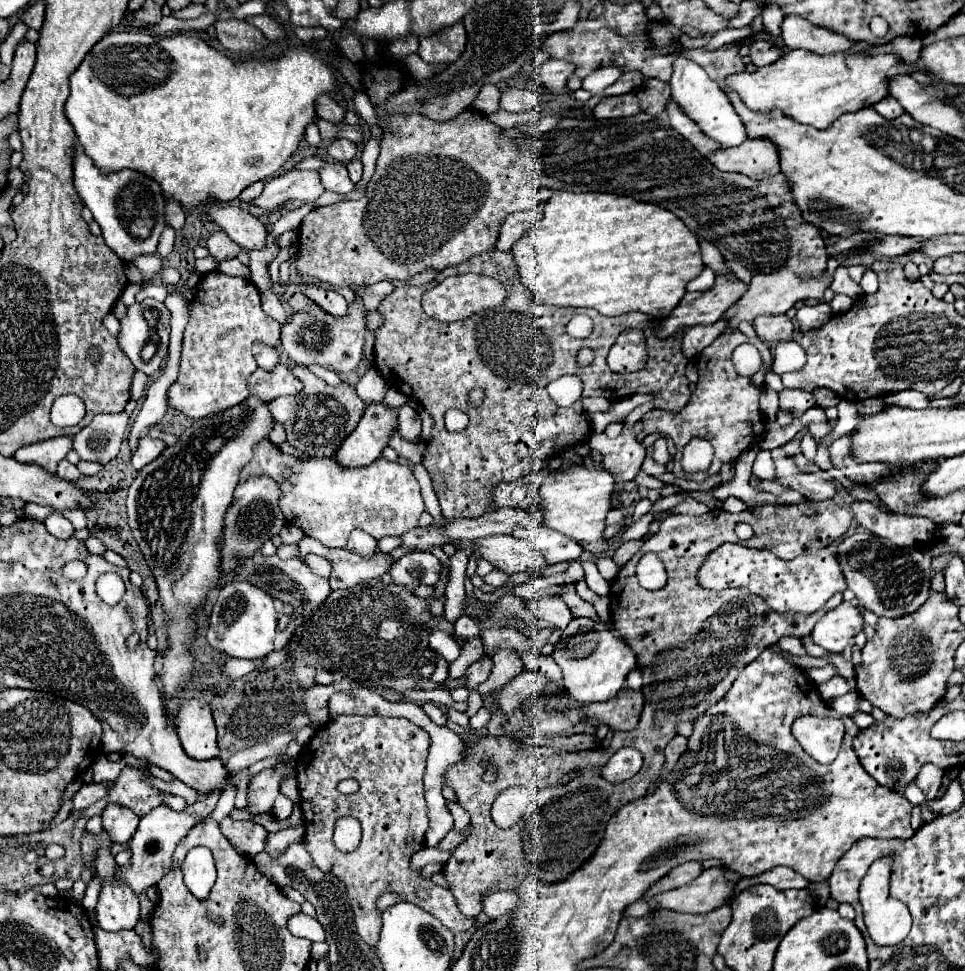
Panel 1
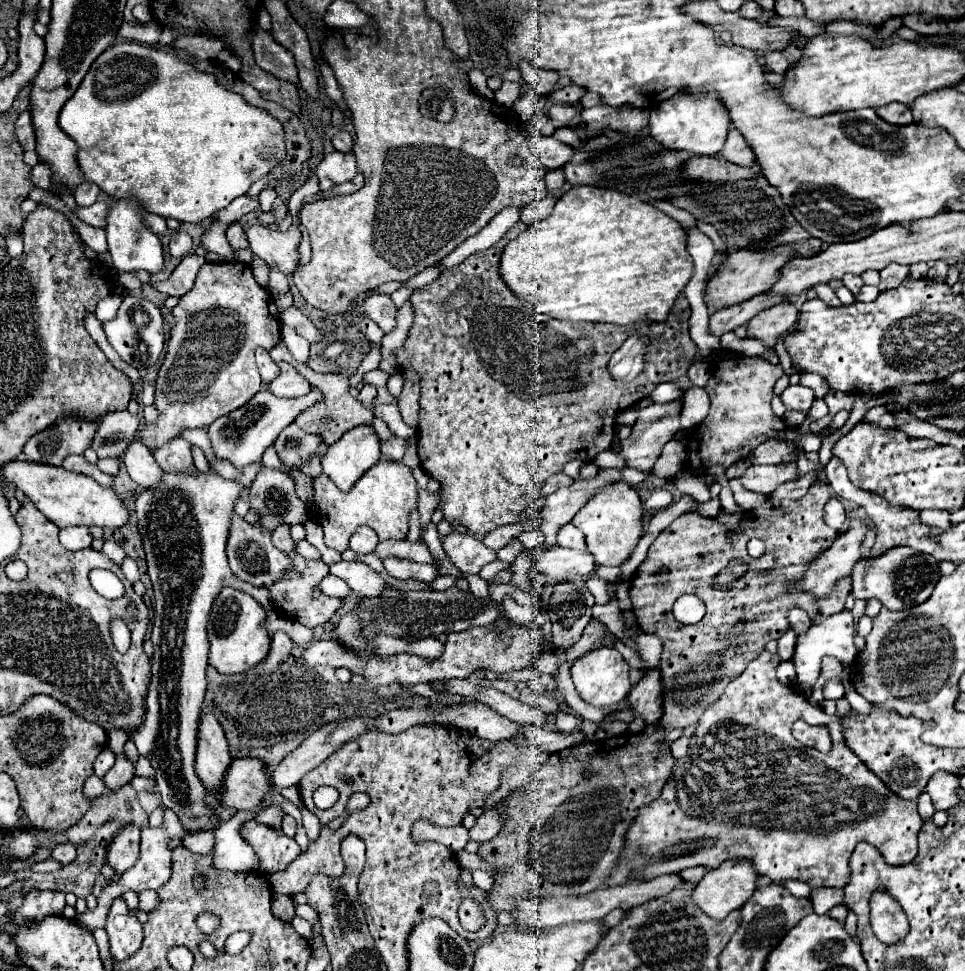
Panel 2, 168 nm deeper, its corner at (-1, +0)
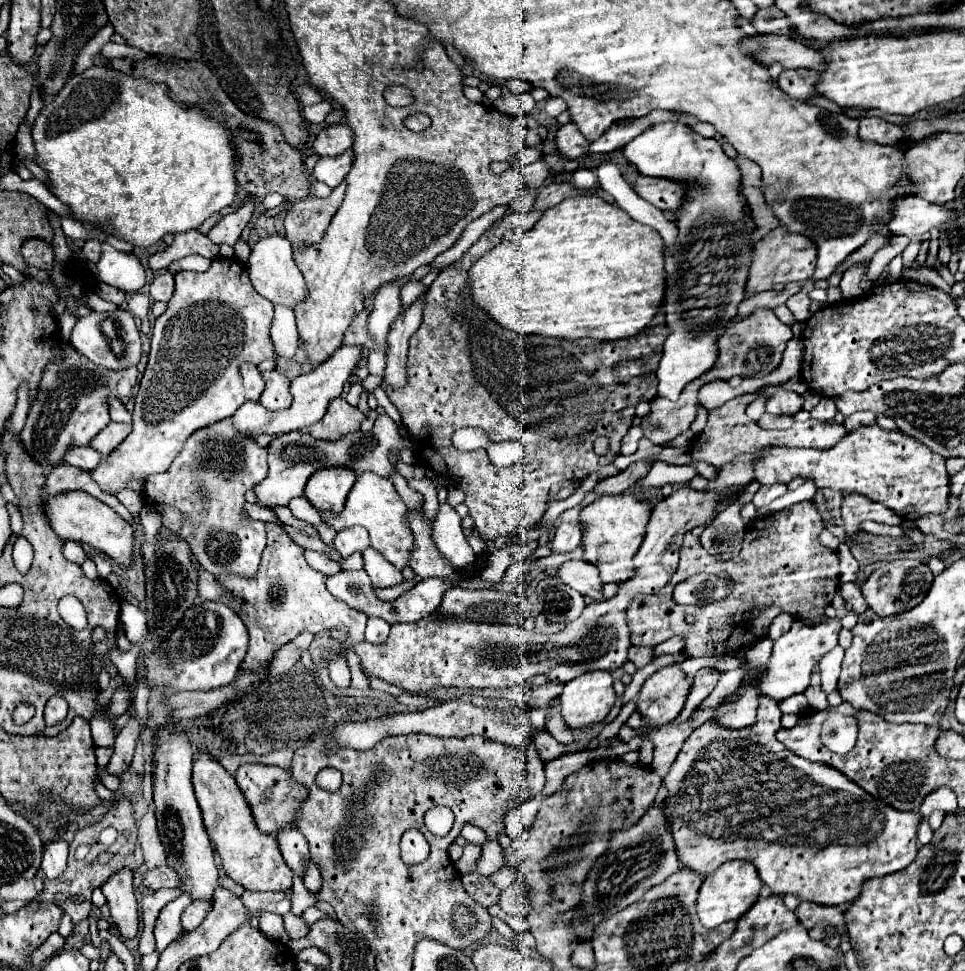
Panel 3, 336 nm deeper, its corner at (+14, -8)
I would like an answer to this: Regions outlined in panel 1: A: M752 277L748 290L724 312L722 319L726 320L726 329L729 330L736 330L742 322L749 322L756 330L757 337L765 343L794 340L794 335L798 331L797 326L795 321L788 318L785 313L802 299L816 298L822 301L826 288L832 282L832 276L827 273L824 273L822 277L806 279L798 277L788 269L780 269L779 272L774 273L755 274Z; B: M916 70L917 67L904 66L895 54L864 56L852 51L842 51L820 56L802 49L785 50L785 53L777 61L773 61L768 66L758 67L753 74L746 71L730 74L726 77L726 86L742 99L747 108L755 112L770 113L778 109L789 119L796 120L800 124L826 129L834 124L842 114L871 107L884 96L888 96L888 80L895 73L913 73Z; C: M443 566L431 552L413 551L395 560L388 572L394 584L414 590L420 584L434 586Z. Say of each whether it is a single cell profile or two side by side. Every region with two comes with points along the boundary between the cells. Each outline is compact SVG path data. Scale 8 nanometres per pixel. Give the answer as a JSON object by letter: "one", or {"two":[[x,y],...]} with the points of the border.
{"A":{"two":[[784,314],[762,314],[752,323]]},"B":"one","C":"one"}

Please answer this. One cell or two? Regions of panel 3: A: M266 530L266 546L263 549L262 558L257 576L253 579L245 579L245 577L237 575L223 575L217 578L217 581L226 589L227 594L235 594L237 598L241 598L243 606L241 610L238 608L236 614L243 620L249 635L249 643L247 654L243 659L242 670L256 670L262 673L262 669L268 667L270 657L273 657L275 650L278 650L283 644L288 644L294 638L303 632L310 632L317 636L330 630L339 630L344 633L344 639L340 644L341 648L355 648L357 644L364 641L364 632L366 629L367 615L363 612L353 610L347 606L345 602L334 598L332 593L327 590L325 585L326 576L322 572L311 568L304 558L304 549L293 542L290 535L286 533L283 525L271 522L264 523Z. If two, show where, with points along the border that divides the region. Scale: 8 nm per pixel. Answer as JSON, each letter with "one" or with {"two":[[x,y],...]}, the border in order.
{"A":"one"}

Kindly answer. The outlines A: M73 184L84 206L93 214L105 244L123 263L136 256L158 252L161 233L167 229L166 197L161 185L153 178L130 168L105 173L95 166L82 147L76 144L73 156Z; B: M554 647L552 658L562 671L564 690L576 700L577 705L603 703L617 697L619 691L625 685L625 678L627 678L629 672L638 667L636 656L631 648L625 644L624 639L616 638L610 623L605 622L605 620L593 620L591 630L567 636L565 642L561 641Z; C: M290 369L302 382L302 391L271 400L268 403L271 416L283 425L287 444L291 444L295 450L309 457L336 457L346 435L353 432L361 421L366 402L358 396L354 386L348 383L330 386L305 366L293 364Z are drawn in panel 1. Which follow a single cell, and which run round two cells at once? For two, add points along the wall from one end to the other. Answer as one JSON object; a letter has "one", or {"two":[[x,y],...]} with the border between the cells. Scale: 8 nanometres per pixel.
{"A":"one","B":"one","C":"one"}

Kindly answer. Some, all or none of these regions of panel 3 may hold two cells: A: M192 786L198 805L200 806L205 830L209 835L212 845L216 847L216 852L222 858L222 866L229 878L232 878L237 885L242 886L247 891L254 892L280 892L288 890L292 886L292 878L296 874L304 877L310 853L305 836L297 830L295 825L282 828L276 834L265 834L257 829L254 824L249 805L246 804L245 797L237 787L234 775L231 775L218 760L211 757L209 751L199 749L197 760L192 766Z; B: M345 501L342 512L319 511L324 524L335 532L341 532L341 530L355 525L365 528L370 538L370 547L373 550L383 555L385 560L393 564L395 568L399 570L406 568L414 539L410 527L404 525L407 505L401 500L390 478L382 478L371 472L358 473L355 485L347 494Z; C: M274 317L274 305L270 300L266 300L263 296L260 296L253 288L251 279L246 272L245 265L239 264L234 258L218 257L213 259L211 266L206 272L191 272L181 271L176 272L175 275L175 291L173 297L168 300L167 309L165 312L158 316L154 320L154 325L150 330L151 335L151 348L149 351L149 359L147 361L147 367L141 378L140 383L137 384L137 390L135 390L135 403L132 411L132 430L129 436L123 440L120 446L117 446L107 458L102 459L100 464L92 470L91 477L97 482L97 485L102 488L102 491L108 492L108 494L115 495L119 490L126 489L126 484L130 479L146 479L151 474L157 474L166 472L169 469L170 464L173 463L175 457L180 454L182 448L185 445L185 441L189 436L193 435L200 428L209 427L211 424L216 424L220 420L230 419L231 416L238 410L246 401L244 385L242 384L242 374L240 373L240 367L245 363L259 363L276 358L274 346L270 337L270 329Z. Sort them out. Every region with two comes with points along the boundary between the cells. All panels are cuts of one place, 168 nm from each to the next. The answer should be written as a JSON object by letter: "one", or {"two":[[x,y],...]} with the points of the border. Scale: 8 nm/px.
{"A":{"two":[[275,834],[278,849],[286,865],[294,874]]},"B":"one","C":"one"}

